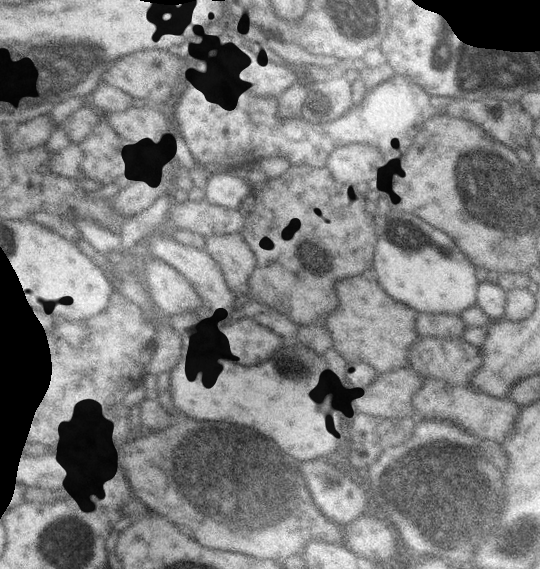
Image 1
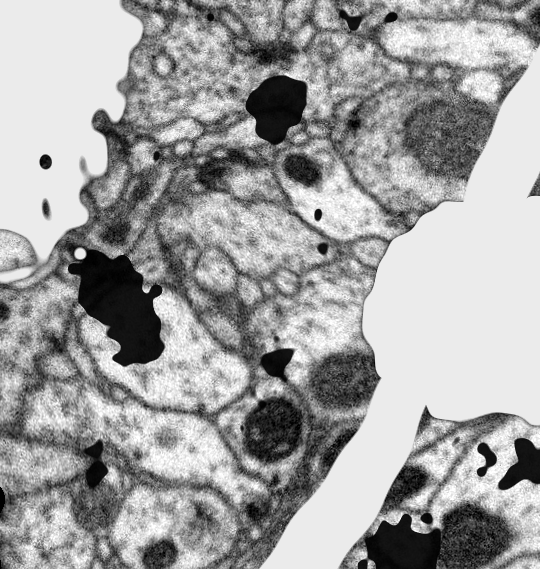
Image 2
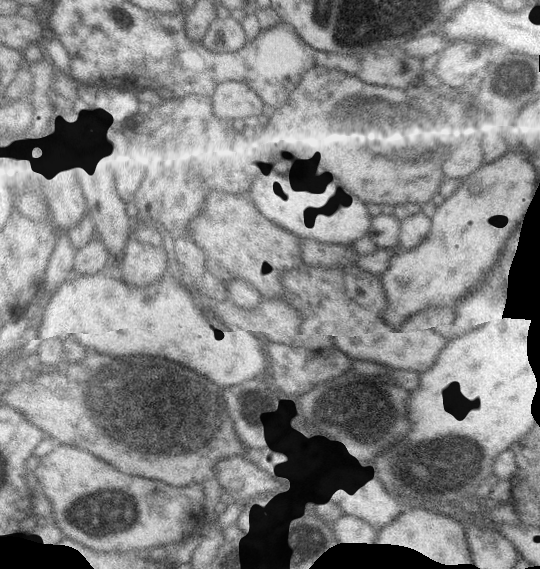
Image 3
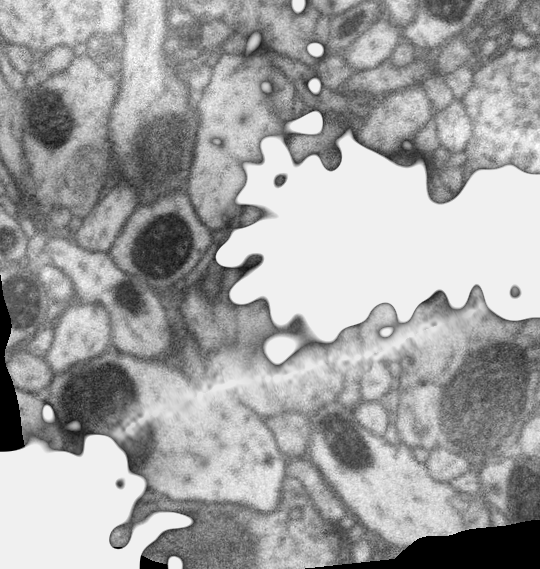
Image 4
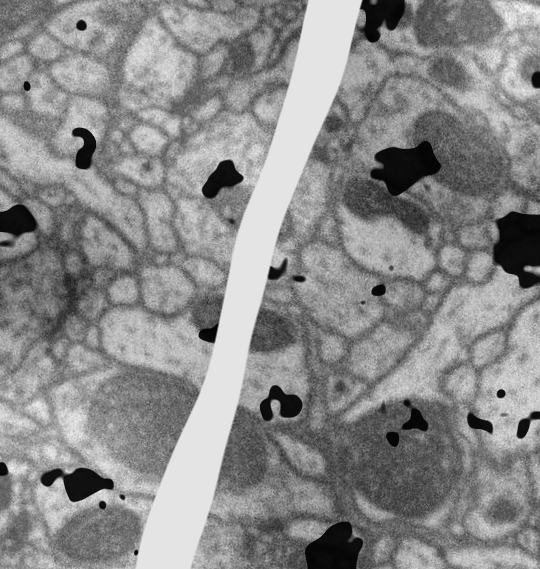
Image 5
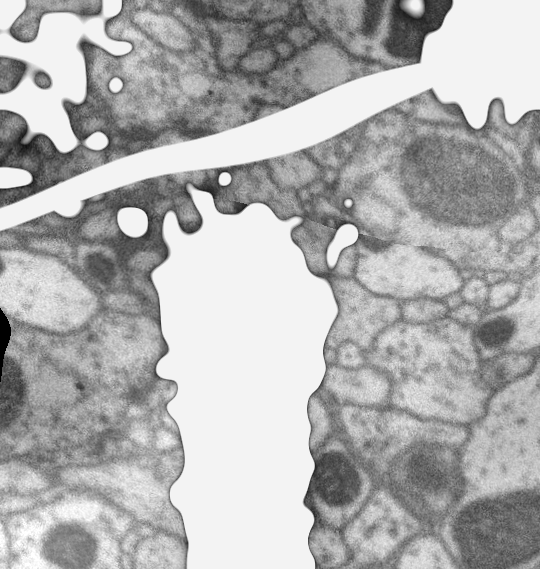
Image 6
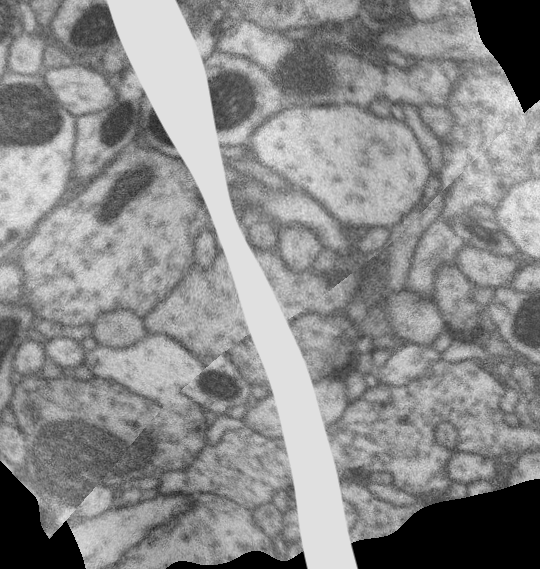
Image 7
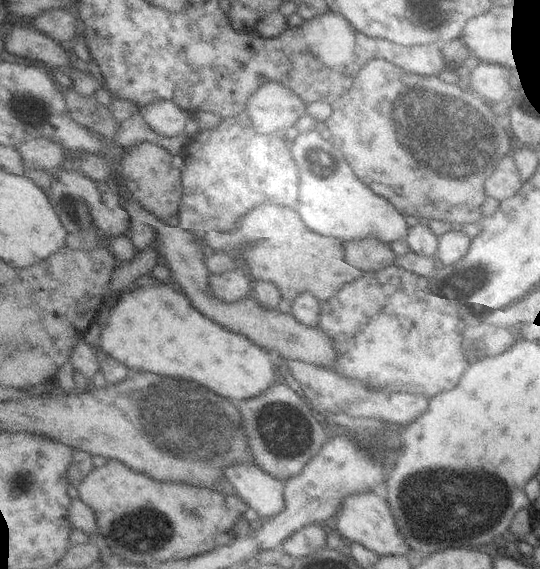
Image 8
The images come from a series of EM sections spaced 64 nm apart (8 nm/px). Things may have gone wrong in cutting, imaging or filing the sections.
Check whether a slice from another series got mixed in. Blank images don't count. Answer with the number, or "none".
none

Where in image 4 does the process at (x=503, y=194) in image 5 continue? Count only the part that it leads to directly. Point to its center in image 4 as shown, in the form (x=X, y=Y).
(x=443, y=467)

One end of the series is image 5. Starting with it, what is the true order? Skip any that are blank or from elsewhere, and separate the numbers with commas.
5, 1, 3, 6, 8, 4, 7, 2

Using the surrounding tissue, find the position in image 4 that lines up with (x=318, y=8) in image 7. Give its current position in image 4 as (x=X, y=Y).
(x=100, y=122)

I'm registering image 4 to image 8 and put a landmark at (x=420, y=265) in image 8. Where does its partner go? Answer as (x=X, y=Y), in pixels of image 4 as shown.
(x=351, y=385)

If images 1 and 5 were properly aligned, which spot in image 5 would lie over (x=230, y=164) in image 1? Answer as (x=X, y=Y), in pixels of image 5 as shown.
(x=163, y=115)

